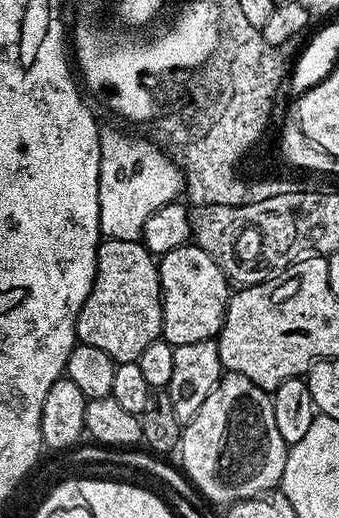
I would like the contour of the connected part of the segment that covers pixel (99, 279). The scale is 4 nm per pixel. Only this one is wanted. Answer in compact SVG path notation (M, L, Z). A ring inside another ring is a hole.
M104 239L96 248L96 274L76 320L77 342L106 351L117 363L139 361L150 343L161 340L160 267L143 240Z

